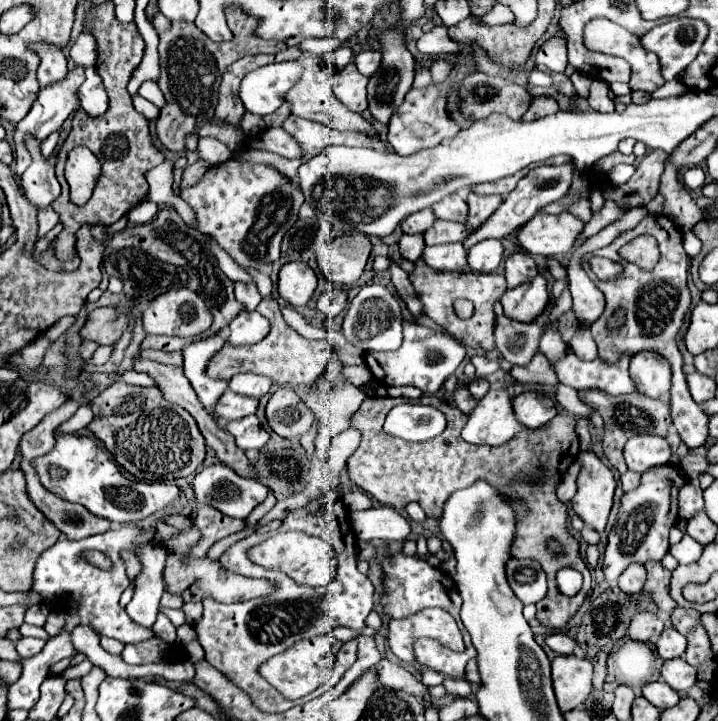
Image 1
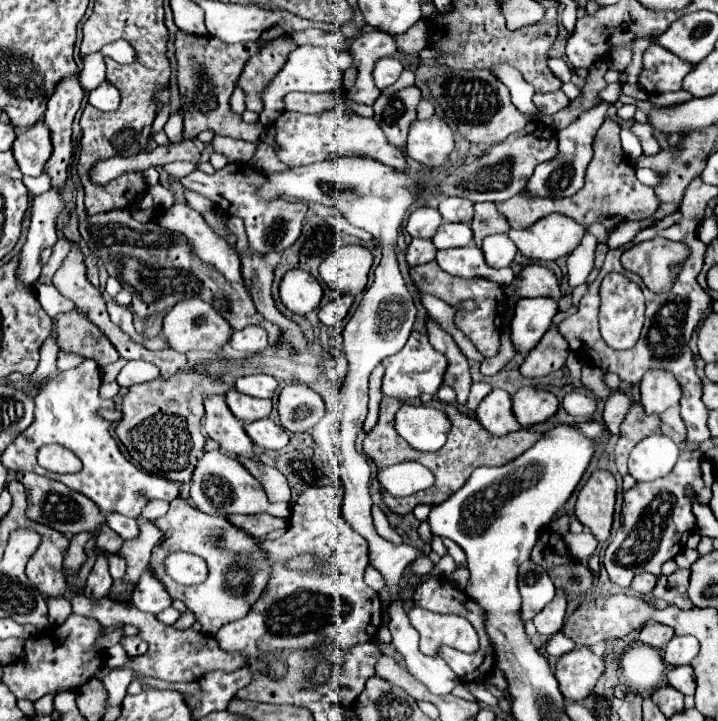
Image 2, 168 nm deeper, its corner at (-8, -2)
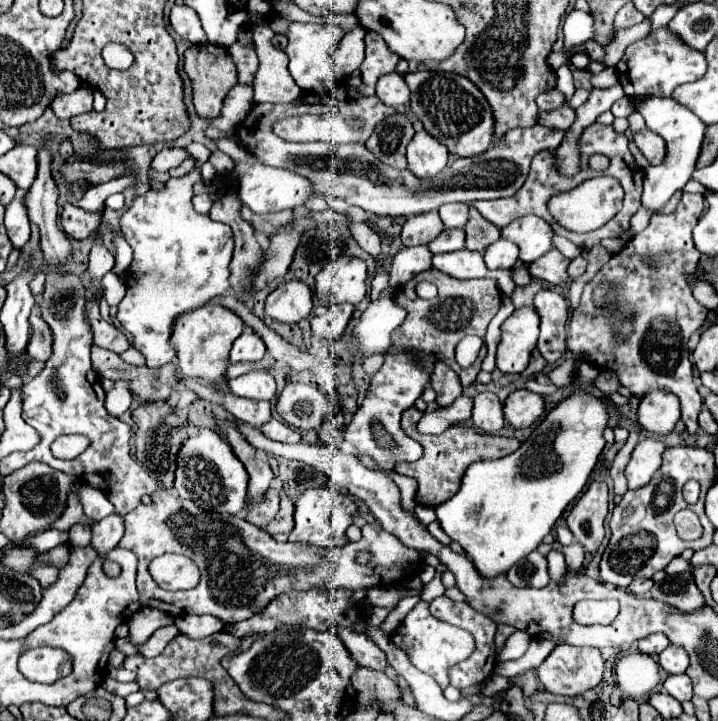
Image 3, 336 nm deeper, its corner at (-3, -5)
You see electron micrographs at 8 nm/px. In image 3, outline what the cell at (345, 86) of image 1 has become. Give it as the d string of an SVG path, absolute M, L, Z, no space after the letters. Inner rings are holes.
M365 34L365 60L359 68L361 72L361 86L359 94L363 96L375 96L375 82L379 76L389 74L395 70L399 62L399 56L379 38L379 34Z

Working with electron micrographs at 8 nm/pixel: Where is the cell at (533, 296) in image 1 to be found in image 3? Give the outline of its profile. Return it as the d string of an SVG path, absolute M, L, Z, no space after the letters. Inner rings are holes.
M533 306L515 310L501 326L501 342L497 346L497 368L505 374L521 374L539 336L539 314Z

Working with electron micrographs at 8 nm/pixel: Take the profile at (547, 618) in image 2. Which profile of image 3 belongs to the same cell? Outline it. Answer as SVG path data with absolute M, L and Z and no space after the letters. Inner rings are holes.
M552 550L546 555L546 558L548 561L548 571L551 580L555 582L562 581L567 573L564 555L561 552Z

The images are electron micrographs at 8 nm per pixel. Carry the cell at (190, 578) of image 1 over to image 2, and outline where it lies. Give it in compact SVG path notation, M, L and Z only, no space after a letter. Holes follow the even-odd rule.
M182 497L172 499L168 513L160 519L154 519L152 523L162 531L160 543L152 549L152 559L150 559L152 575L160 583L164 583L172 599L180 599L186 603L186 607L194 613L196 621L202 623L204 633L216 635L216 631L222 625L248 615L252 605L264 593L272 569L270 559L260 549L262 545L260 539L244 535L244 531L232 527L232 523L228 523L228 517L224 515L206 515L200 509L190 507ZM172 551L188 551L204 557L210 571L208 579L200 585L188 585L188 587L174 583L166 575L162 565L164 557Z

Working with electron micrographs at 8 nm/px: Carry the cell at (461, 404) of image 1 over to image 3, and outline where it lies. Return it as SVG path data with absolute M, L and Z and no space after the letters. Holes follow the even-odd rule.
M441 360L435 362L433 374L431 374L431 388L437 394L437 404L443 408L451 406L461 396L461 382L457 374Z

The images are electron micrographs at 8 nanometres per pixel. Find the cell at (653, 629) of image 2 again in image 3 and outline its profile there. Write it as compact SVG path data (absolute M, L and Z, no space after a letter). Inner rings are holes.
M655 632L655 634L639 640L639 642L637 642L637 648L639 648L639 652L643 652L643 654L647 654L647 656L657 656L659 652L665 650L667 644L669 644L667 636L661 634L661 632Z

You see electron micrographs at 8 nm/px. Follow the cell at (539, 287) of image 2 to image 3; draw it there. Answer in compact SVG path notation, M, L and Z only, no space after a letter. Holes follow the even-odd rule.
M551 288L539 290L539 294L535 294L533 304L541 318L541 326L539 326L541 334L539 334L537 348L543 354L543 358L549 364L553 364L553 362L561 360L567 352L565 338L567 338L569 304L559 292L555 292Z

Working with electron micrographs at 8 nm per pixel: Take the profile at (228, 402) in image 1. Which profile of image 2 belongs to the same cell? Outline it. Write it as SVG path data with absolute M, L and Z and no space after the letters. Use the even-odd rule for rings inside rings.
M236 389L226 391L224 399L226 399L226 405L230 407L230 411L246 423L256 421L256 419L264 419L272 411L272 401L270 399L256 399L256 397L244 395Z

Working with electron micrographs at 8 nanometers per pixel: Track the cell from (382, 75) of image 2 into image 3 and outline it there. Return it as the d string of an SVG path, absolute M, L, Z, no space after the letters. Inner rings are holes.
M397 72L381 76L377 82L377 98L387 106L405 104L409 100L409 90L403 76L399 76Z

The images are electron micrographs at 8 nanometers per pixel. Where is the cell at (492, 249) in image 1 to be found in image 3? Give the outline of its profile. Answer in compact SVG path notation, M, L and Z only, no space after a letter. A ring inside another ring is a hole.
M499 238L497 242L493 242L493 246L487 246L485 254L485 264L489 270L499 270L499 268L513 268L513 264L517 262L517 246L513 242L507 242L503 238Z

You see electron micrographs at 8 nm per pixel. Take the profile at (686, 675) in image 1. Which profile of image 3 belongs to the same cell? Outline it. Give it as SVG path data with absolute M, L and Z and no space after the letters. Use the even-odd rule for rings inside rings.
M671 674L671 676L663 682L663 690L665 690L667 694L671 694L673 698L677 698L679 702L691 700L691 696L693 696L691 680L687 678L687 674Z

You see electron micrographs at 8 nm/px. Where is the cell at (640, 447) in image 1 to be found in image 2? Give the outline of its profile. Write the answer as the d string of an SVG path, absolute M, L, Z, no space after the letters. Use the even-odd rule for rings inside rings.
M654 433L642 439L630 453L628 471L630 475L640 481L654 481L664 477L676 465L680 447L666 435Z

